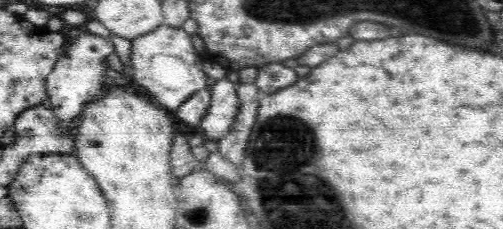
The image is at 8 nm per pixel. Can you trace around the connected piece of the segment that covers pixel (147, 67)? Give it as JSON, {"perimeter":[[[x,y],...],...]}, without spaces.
{"perimeter":[[[161,24],[153,32],[145,32],[131,40],[131,76],[132,82],[143,86],[159,106],[167,108],[168,112],[177,112],[177,108],[191,98],[195,92],[209,88],[207,74],[203,71],[203,61],[191,43],[189,36],[182,28]]]}

